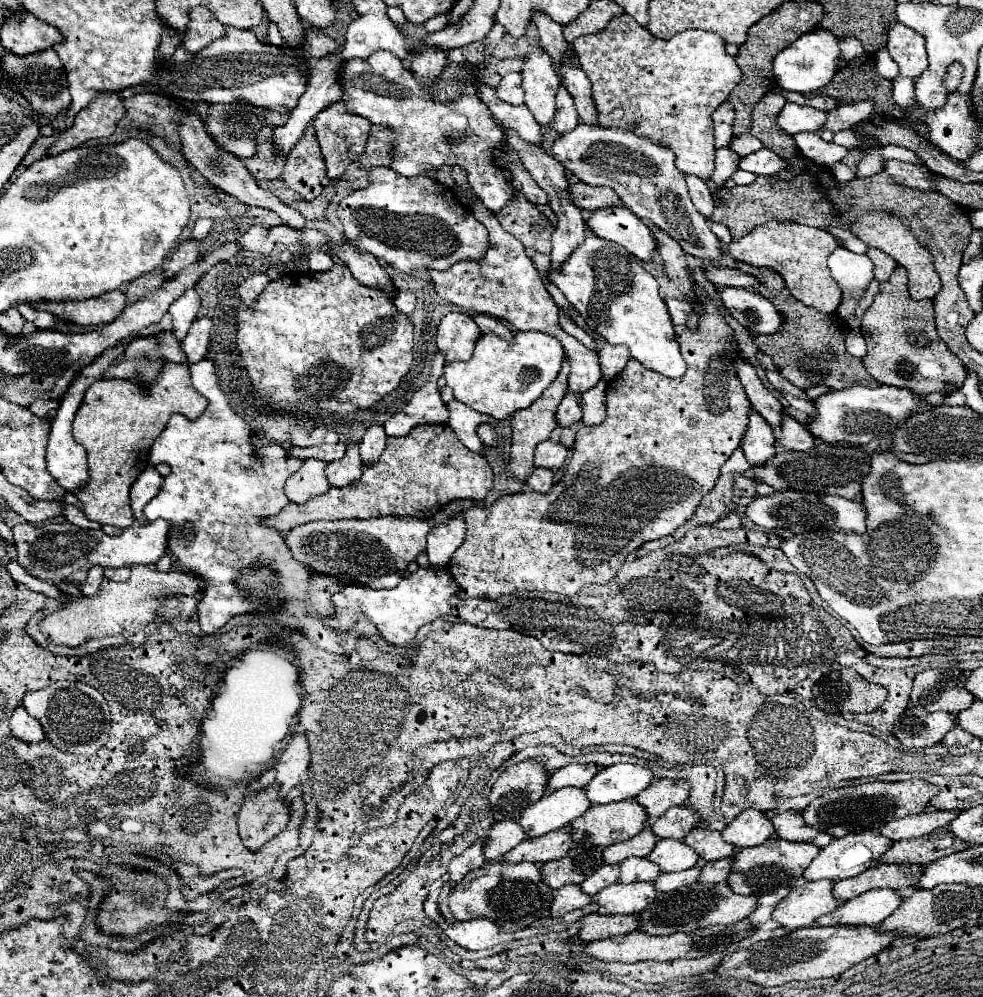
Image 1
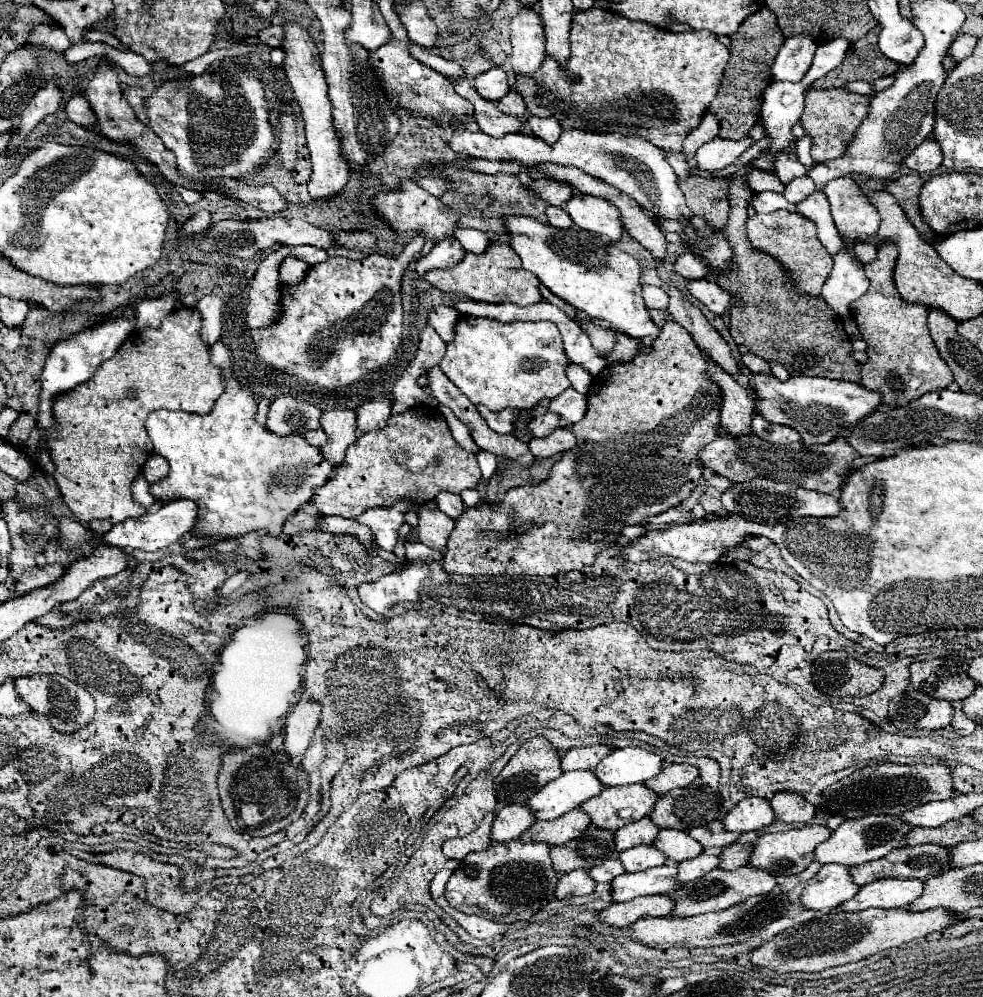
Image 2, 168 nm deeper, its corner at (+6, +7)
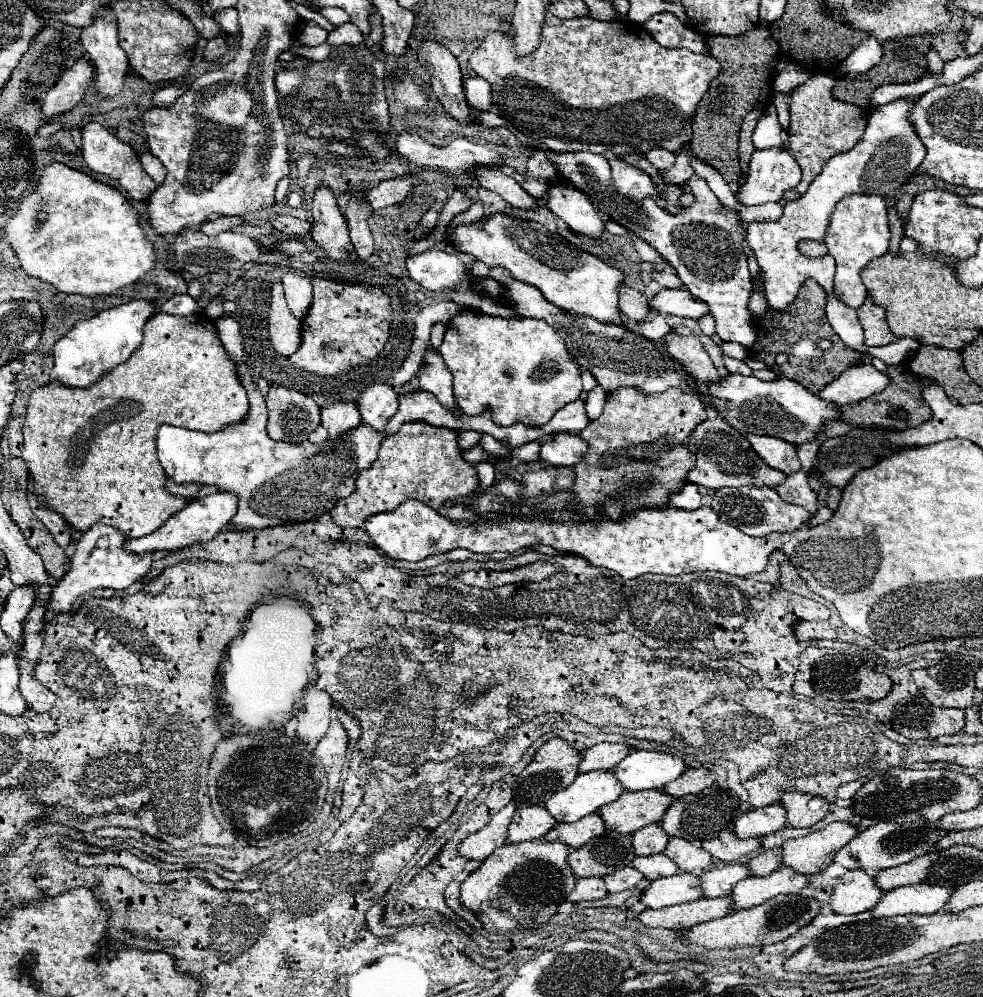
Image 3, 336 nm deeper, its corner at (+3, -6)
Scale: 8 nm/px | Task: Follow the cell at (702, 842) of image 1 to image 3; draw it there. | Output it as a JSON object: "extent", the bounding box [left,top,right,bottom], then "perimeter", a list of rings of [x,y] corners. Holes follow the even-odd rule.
{"extent":[703,830,761,862],"perimeter":[[[723,830],[717,838],[703,840],[703,848],[717,860],[735,862],[741,856],[747,856],[747,854],[755,852],[757,848],[761,848],[761,840],[759,838],[741,840],[735,836],[733,830]]]}

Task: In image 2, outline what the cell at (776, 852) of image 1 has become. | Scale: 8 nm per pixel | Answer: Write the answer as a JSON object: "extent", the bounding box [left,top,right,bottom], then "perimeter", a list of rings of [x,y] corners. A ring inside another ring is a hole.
{"extent":[748,825,830,875],"perimeter":[[[808,825],[808,827],[798,827],[798,829],[790,829],[784,833],[764,833],[756,839],[750,859],[748,859],[748,867],[754,869],[764,869],[770,875],[794,875],[804,871],[810,863],[812,863],[812,853],[814,847],[822,841],[826,841],[830,837],[830,829],[826,829],[824,825]]]}

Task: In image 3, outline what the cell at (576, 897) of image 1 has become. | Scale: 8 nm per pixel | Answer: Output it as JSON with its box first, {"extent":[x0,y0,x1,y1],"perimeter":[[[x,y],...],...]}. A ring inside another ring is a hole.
{"extent":[567,878,607,902],"perimeter":[[[579,878],[573,892],[569,892],[567,900],[581,902],[581,900],[597,900],[607,894],[603,878]]]}

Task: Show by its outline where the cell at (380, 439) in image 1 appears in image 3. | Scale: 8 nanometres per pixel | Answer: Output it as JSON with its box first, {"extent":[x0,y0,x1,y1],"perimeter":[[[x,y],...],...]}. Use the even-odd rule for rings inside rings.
{"extent":[357,382,399,432],"perimeter":[[[381,382],[369,384],[359,394],[359,400],[357,400],[357,408],[363,416],[363,422],[371,424],[381,432],[381,428],[385,428],[389,418],[397,412],[397,396],[399,392],[395,392],[387,384],[381,384]]]}

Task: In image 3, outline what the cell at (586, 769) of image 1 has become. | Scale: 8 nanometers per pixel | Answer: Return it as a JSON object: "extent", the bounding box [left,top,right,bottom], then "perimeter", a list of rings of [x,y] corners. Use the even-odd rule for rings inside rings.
{"extent":[579,742,631,772],"perimeter":[[[601,742],[595,744],[593,748],[583,752],[583,762],[579,766],[579,772],[589,772],[589,770],[613,770],[627,754],[631,748],[625,742]]]}

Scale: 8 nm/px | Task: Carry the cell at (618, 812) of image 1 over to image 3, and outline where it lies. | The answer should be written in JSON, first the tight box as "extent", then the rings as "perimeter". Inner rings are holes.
{"extent":[599,790,675,834],"perimeter":[[[625,790],[615,802],[603,806],[599,810],[599,816],[605,820],[607,830],[633,834],[635,830],[651,822],[661,822],[665,810],[673,800],[675,798],[665,794],[663,790]]]}

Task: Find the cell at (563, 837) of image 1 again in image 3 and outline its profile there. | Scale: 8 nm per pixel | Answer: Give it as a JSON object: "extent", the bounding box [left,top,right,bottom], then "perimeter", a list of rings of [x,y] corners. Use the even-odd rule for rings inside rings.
{"extent":[545,812,605,848],"perimeter":[[[595,812],[573,824],[557,824],[545,838],[551,842],[557,840],[557,842],[569,844],[571,848],[577,848],[577,846],[587,844],[591,838],[601,836],[603,832],[605,832],[603,818]]]}

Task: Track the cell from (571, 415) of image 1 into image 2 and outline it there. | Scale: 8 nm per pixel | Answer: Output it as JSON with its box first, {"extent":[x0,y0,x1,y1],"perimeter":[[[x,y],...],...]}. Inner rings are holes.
{"extent":[530,411,560,437],"perimeter":[[[546,411],[544,415],[536,415],[530,423],[530,431],[534,437],[546,437],[550,435],[550,431],[554,431],[560,423],[560,415],[558,413],[552,413],[552,411]]]}

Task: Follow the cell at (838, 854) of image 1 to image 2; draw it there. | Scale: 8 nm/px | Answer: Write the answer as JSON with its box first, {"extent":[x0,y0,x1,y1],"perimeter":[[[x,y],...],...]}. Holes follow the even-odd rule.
{"extent":[814,815,910,867],"perimeter":[[[866,815],[866,817],[860,817],[860,819],[852,819],[852,821],[848,819],[824,843],[820,843],[814,849],[814,861],[818,861],[820,865],[840,863],[840,865],[856,867],[856,865],[880,859],[886,853],[890,853],[892,849],[902,847],[902,839],[906,837],[908,831],[910,831],[910,827],[906,827],[906,823],[902,823],[898,817]]]}

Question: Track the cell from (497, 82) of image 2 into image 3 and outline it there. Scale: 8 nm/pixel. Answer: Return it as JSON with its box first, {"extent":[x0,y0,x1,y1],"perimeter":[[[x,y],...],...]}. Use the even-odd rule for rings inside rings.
{"extent":[463,76,491,110],"perimeter":[[[463,76],[463,92],[465,92],[465,100],[471,108],[475,110],[489,110],[491,108],[491,100],[489,100],[489,84],[481,78],[471,78],[471,76]]]}

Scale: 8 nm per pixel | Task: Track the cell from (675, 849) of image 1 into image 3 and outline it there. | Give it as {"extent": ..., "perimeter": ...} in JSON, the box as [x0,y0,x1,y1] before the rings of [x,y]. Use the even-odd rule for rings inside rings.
{"extent":[665,838,713,872],"perimeter":[[[671,838],[665,848],[665,854],[679,866],[681,872],[701,872],[713,862],[707,850],[685,838]]]}

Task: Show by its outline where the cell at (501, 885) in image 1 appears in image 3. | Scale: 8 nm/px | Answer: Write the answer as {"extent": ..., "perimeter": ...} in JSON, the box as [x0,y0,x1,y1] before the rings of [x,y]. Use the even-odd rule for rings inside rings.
{"extent":[461,838,575,934],"perimeter":[[[545,838],[503,844],[461,884],[461,902],[477,912],[483,928],[491,934],[505,934],[541,924],[557,912],[559,904],[565,902],[575,888],[575,876],[567,864],[567,856],[567,844],[549,842]]]}

